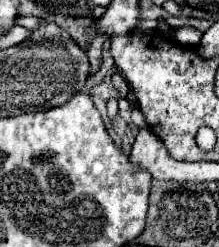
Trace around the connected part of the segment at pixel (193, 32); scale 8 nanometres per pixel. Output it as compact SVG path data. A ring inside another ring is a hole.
M178 27L174 29L174 37L182 45L198 45L202 39L202 31L196 27Z

